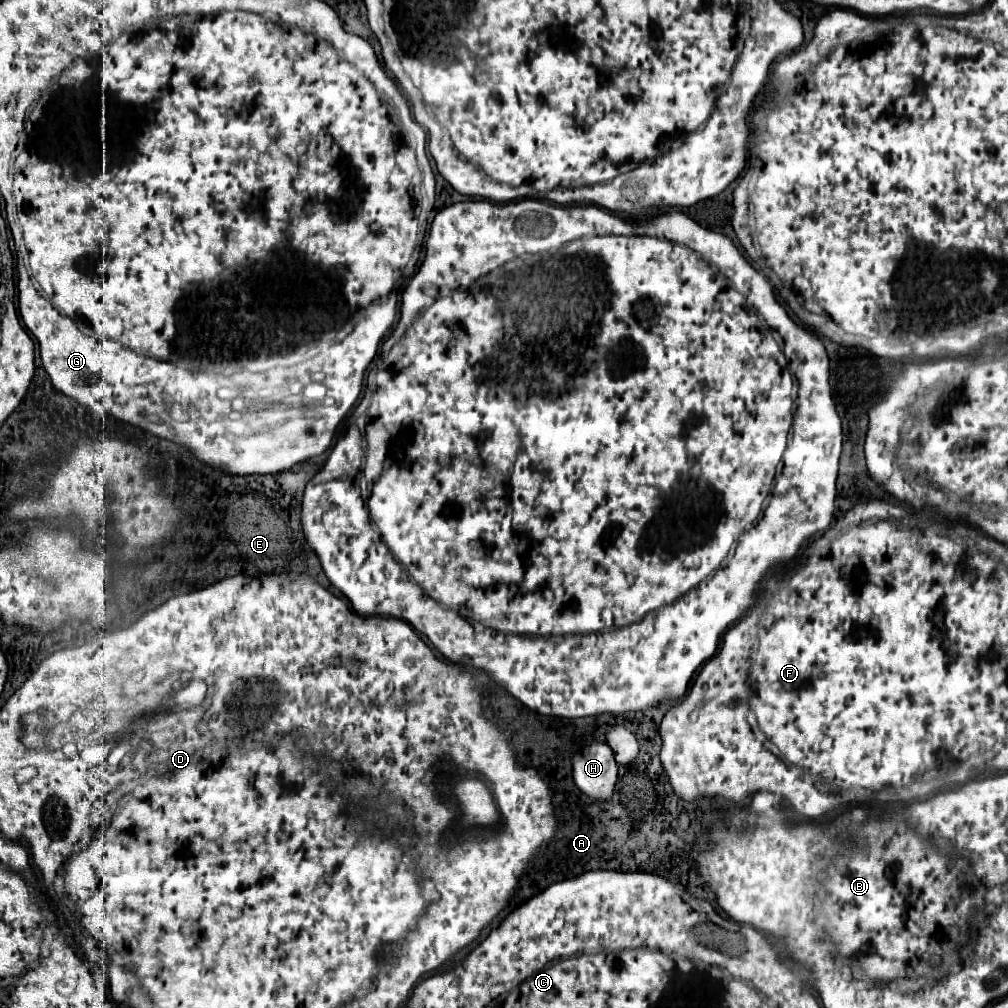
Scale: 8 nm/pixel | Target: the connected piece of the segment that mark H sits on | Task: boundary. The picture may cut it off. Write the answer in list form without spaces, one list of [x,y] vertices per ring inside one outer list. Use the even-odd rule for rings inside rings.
[[[591,742],[573,754],[573,780],[591,798],[607,800],[617,782],[617,762],[605,742]]]

